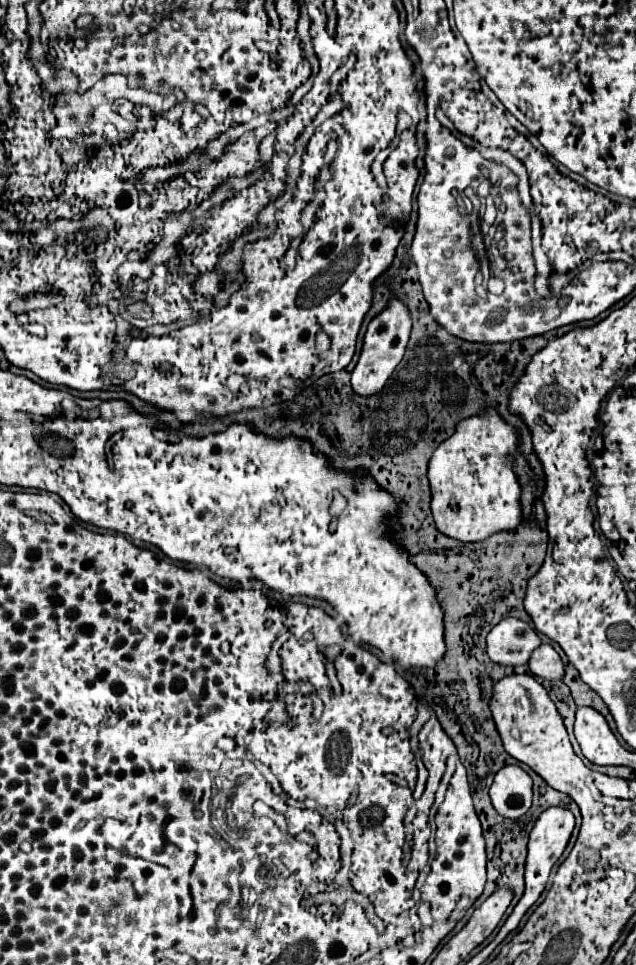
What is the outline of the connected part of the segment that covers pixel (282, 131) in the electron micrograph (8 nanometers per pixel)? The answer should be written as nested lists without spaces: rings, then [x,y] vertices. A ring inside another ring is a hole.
[[[290,118],[286,125],[278,126],[275,124],[276,138],[289,138],[296,140],[303,132],[303,120],[300,118]]]

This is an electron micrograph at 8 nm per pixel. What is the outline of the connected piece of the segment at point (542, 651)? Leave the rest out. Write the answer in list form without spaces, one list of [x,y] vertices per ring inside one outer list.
[[[542,643],[538,649],[532,651],[528,667],[536,677],[542,677],[548,681],[564,677],[564,665],[560,661],[560,655],[554,651],[554,647],[546,643]]]

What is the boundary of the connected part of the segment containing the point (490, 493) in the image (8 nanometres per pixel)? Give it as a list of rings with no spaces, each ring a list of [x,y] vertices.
[[[486,409],[484,415],[476,415],[460,421],[456,433],[440,443],[432,453],[428,463],[428,483],[430,483],[430,509],[436,529],[446,537],[458,539],[462,543],[474,543],[490,537],[498,531],[510,531],[522,521],[520,509],[520,485],[510,467],[510,451],[518,443],[518,433],[508,425],[494,409]]]

